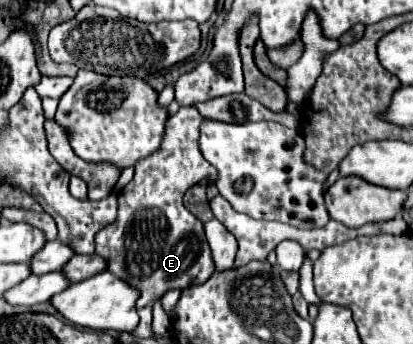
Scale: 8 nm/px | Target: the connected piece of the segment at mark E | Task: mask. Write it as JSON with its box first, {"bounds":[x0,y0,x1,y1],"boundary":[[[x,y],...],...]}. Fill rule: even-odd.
{"bounds":[95,107,217,309],"boundary":[[[181,107],[173,117],[167,119],[161,147],[155,155],[149,155],[149,159],[141,159],[141,163],[135,165],[135,177],[121,191],[117,219],[95,235],[95,255],[107,261],[107,271],[117,275],[119,279],[125,279],[125,283],[129,283],[131,287],[137,287],[137,309],[153,305],[171,289],[183,291],[185,287],[205,283],[213,275],[213,259],[203,233],[203,223],[193,217],[183,205],[183,195],[189,187],[204,179],[208,179],[209,183],[217,181],[217,169],[213,169],[213,165],[207,163],[199,151],[197,139],[201,123],[203,117],[195,107]]]}

